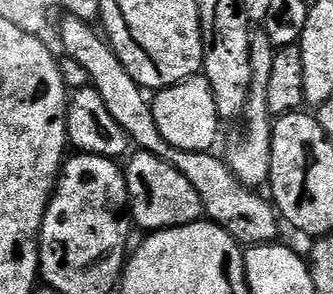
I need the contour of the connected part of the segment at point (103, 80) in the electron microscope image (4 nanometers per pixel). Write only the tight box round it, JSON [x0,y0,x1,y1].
[59,16,278,244]

